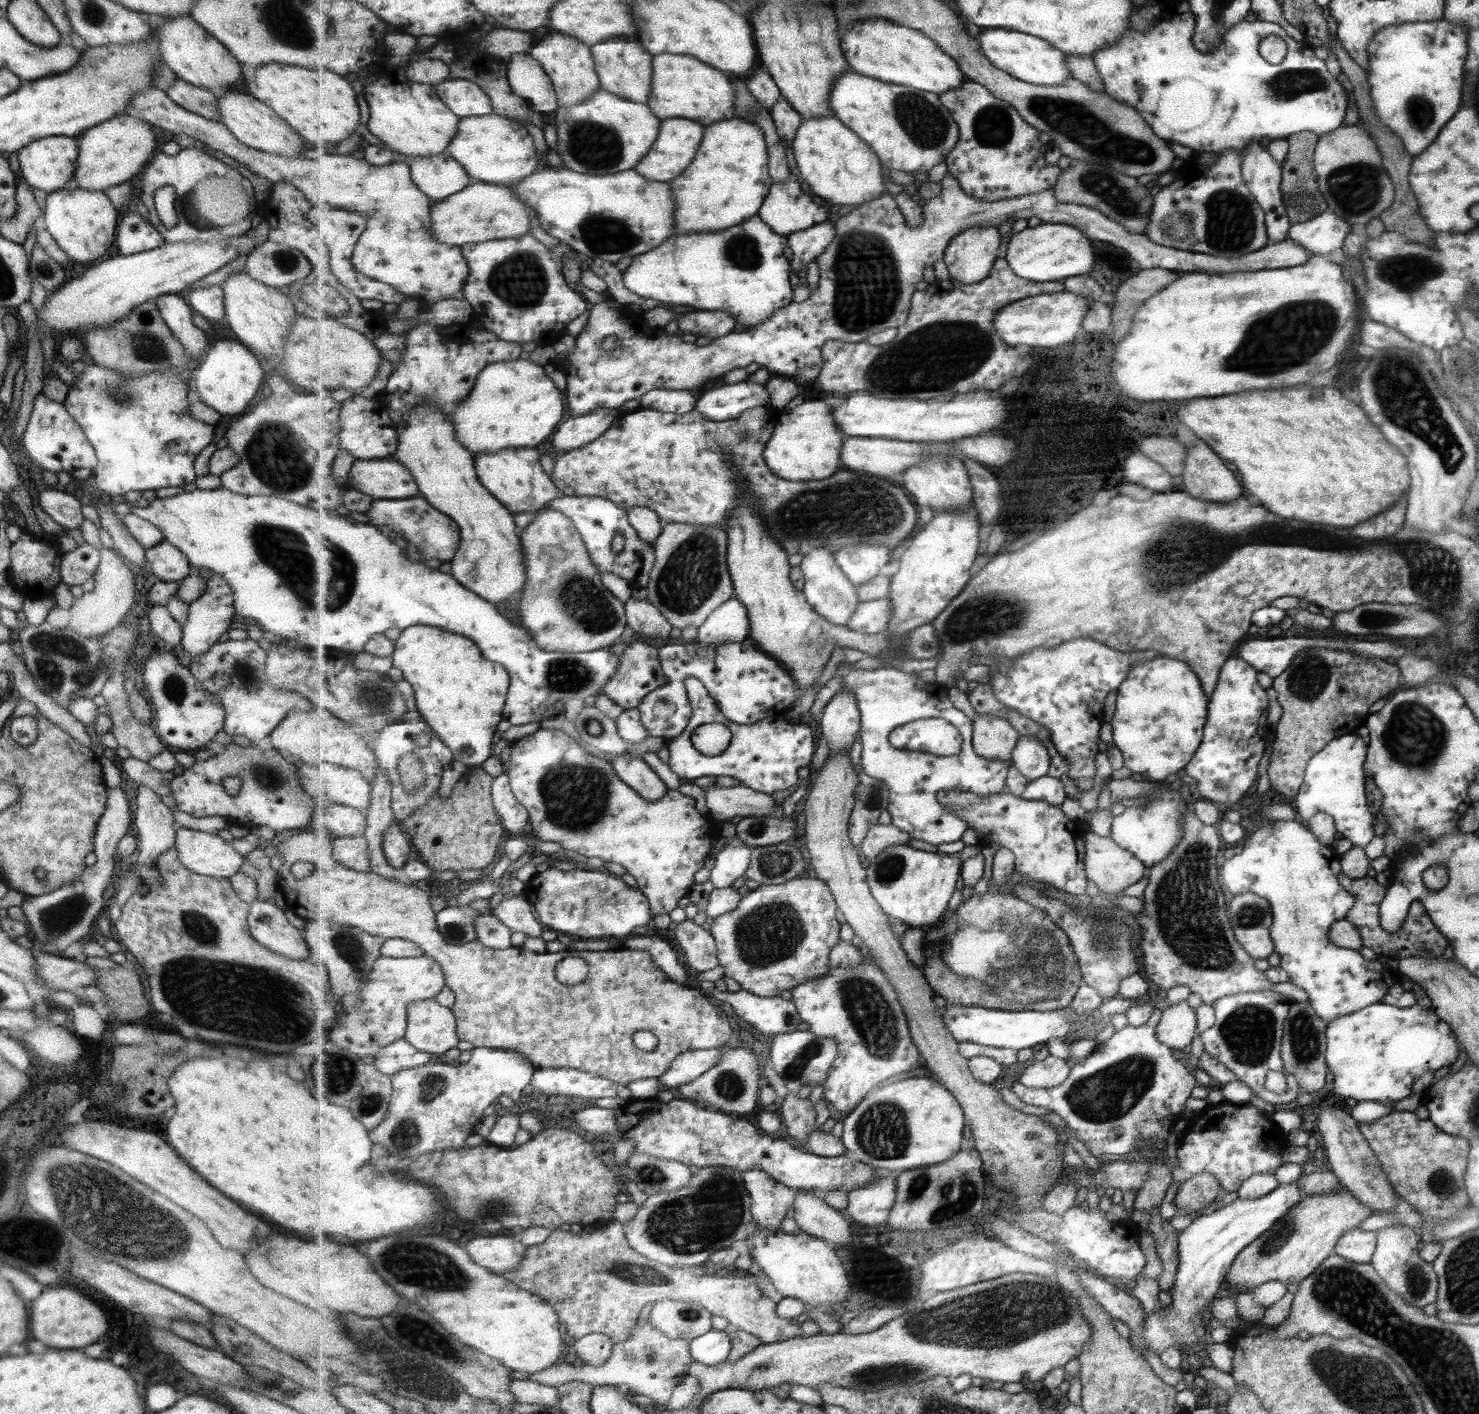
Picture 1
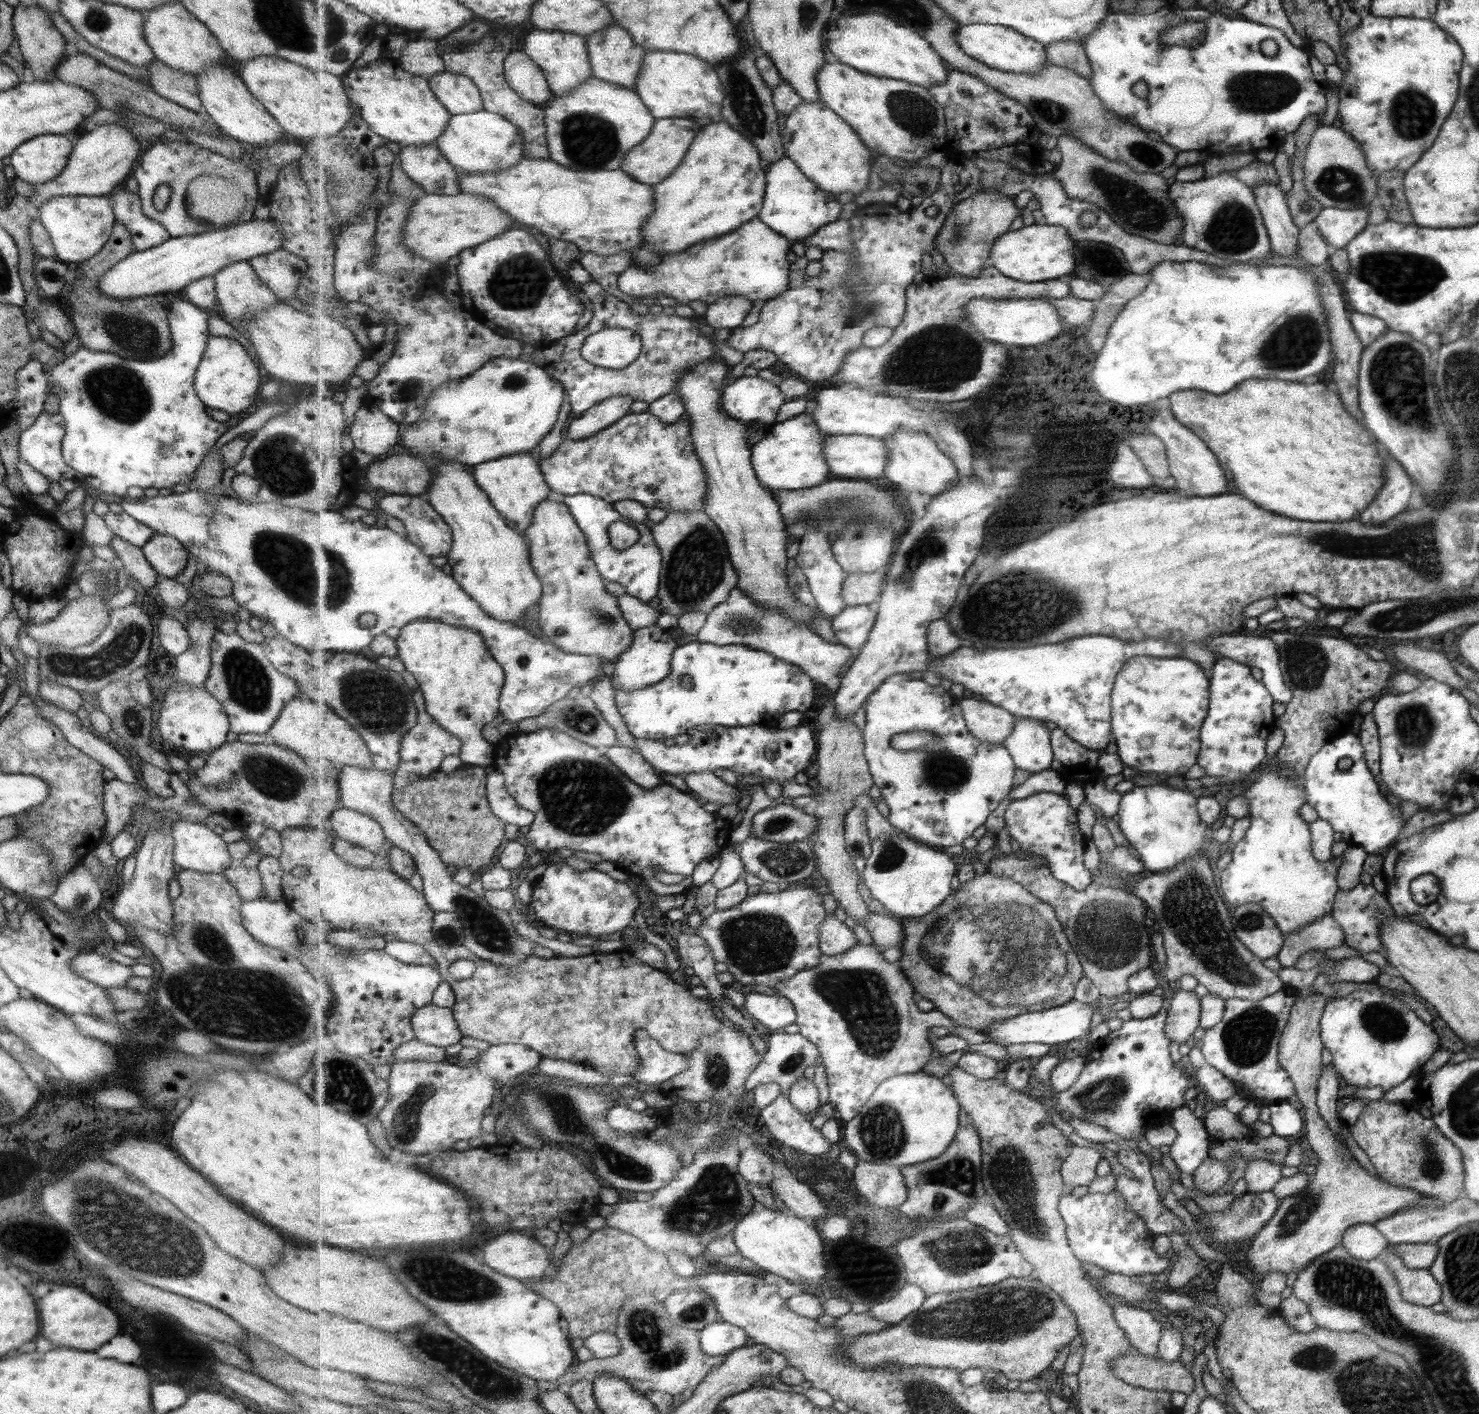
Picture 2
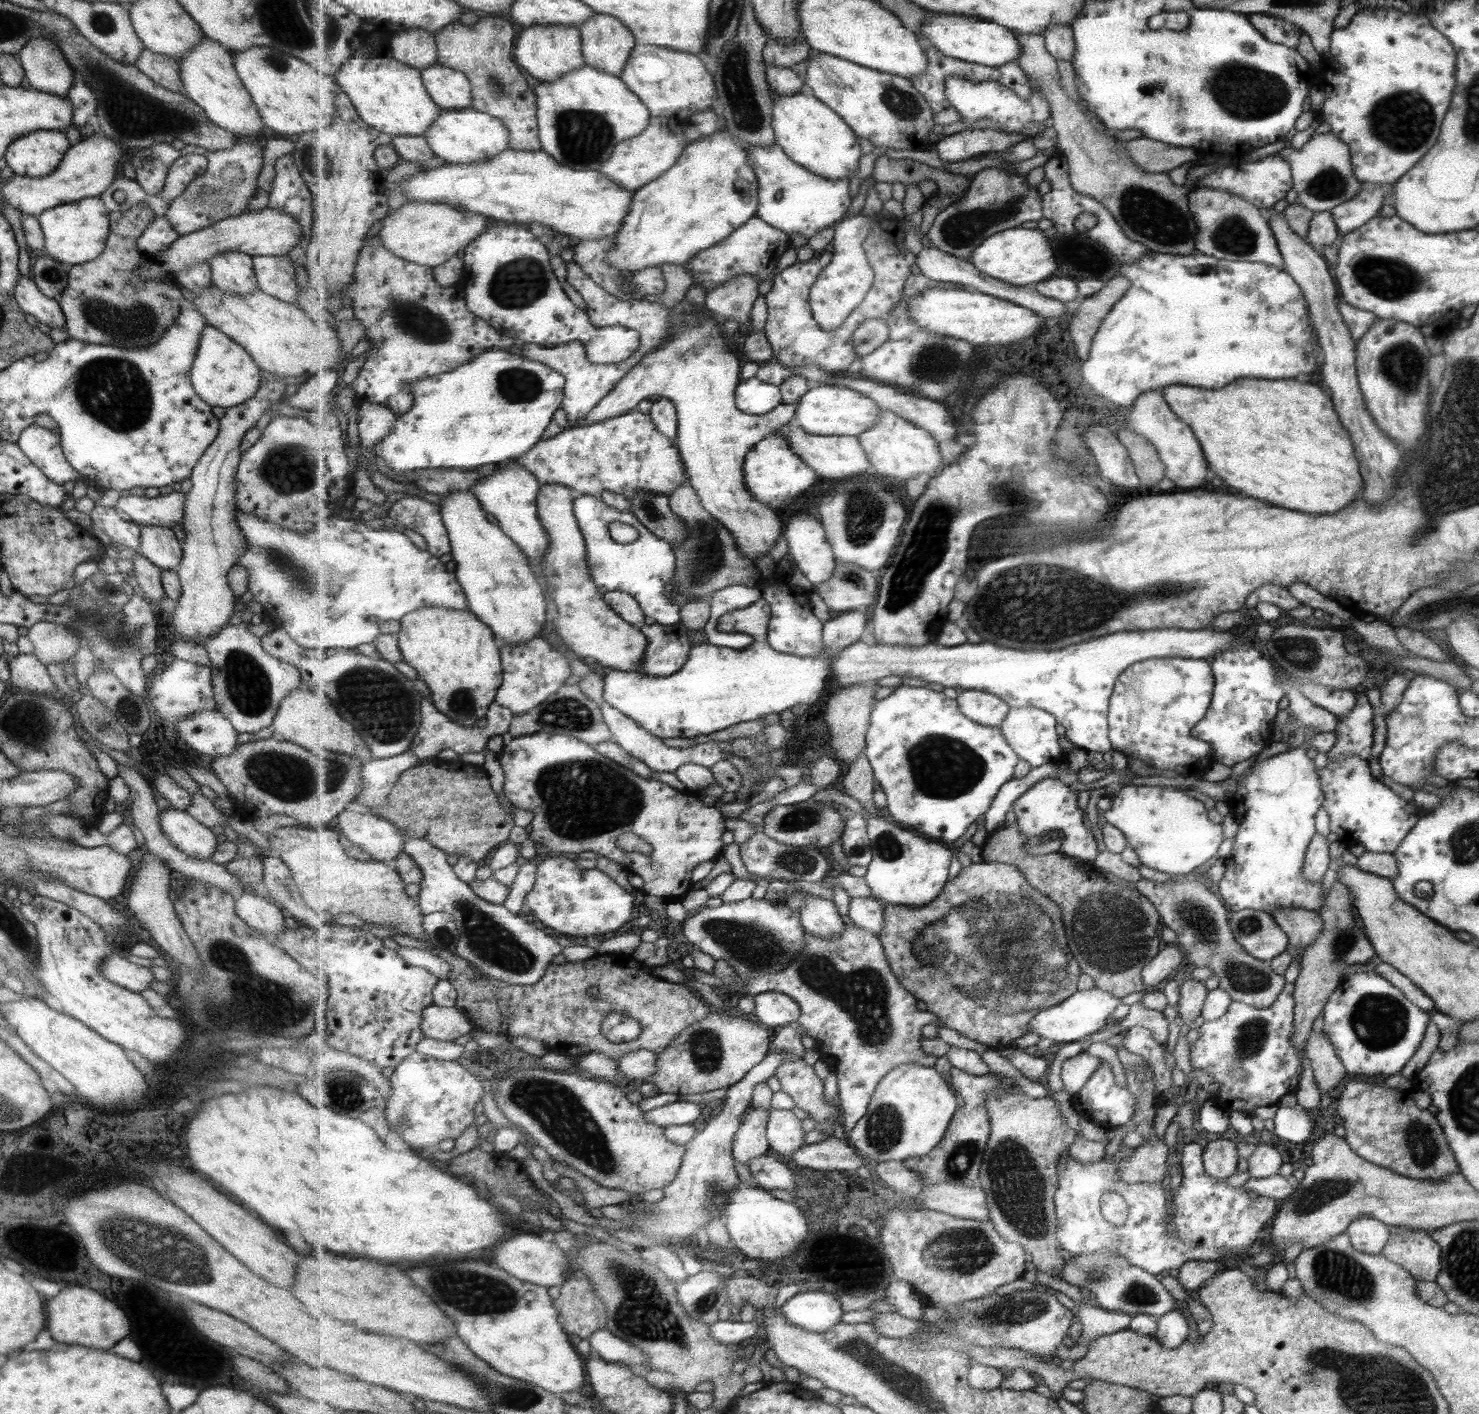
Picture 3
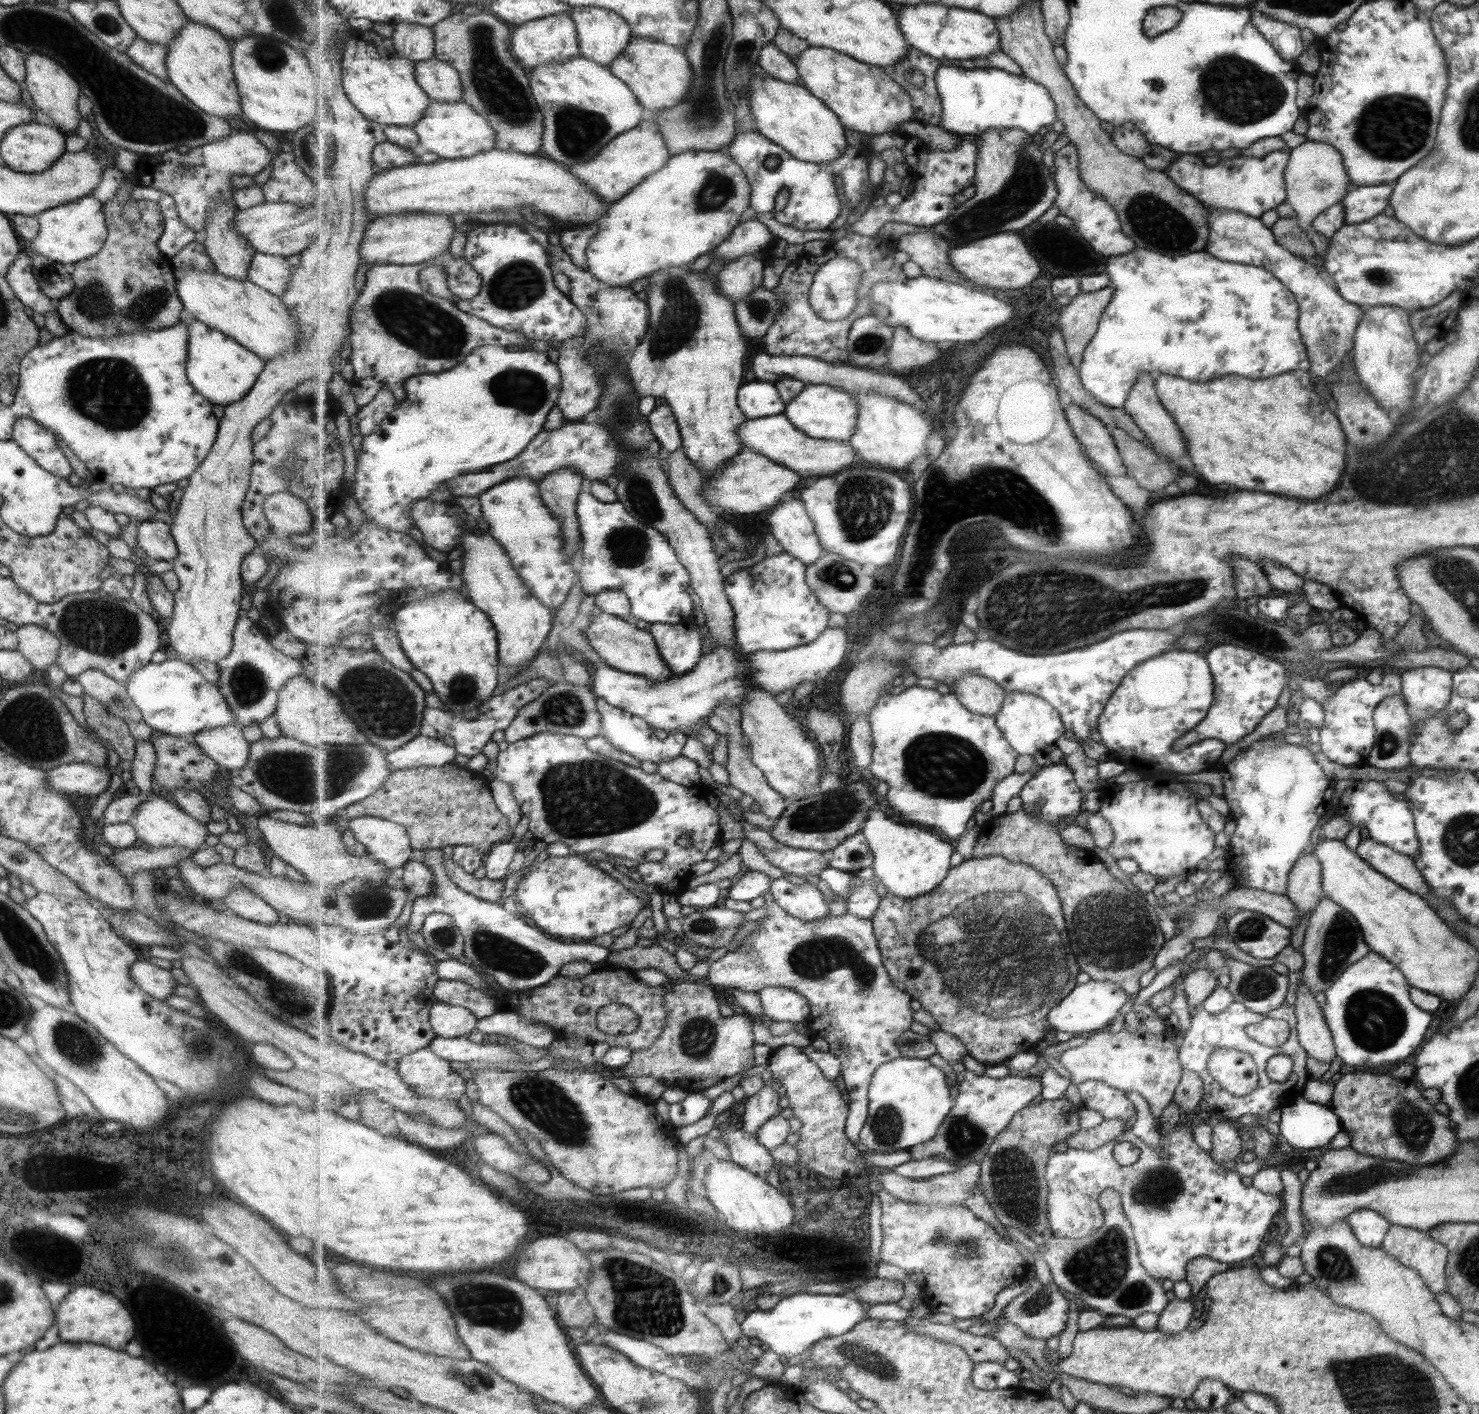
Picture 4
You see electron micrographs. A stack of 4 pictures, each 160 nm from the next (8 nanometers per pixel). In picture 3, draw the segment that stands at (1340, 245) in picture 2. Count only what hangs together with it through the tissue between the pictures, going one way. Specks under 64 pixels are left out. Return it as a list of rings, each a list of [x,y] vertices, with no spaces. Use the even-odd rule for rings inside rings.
[[[1360,190],[1351,200],[1328,211],[1331,213],[1339,236],[1343,237],[1366,225],[1370,218],[1378,214],[1384,202],[1385,198],[1381,196],[1381,190],[1371,190],[1371,192]]]

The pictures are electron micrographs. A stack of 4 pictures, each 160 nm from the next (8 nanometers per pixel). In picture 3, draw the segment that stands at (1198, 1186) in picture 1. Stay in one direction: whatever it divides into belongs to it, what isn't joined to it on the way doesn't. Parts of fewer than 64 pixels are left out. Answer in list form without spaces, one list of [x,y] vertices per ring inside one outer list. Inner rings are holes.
[[[1217,1137],[1209,1141],[1202,1152],[1202,1165],[1205,1173],[1211,1178],[1223,1181],[1236,1172],[1238,1151],[1235,1150],[1235,1141],[1227,1137]]]

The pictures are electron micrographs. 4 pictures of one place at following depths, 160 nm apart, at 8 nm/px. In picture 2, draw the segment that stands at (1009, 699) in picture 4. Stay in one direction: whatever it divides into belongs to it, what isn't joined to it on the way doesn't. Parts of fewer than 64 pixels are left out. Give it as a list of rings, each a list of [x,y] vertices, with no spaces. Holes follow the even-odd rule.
[[[1036,719],[1016,720],[1015,731],[1004,746],[1014,758],[1017,769],[1037,774],[1053,768],[1055,751],[1051,732]]]

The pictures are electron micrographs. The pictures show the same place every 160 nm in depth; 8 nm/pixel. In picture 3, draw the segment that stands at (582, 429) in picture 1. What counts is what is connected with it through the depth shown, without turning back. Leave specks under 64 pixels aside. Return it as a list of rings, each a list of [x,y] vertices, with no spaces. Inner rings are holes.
[[[682,301],[674,310],[676,316],[672,316],[674,328],[672,339],[645,357],[643,363],[639,363],[635,369],[631,370],[631,373],[627,374],[589,413],[587,424],[629,414],[645,399],[670,398],[677,405],[678,410],[679,424],[676,442],[686,464],[691,484],[701,497],[701,505],[731,531],[743,556],[755,562],[760,556],[769,555],[773,546],[777,544],[777,540],[781,540],[781,536],[785,534],[786,521],[781,520],[777,509],[771,508],[769,504],[763,504],[764,502],[750,491],[746,483],[746,456],[758,442],[770,435],[775,435],[783,426],[787,426],[793,418],[796,418],[799,404],[782,403],[769,414],[761,416],[739,410],[736,403],[736,390],[742,381],[740,375],[743,367],[741,368],[739,358],[733,355],[735,352],[731,352],[730,347],[727,346],[729,339],[723,333],[722,323],[715,316],[713,319],[707,318],[705,314],[703,317],[700,316],[701,312],[697,312],[696,307],[690,306],[687,302]],[[687,315],[695,315],[700,320],[700,324],[686,326],[684,320]]]

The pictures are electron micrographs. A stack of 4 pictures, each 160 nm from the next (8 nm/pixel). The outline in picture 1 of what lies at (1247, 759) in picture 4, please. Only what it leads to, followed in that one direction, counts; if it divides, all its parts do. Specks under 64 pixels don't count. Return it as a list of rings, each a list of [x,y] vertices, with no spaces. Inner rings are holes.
[[[1293,820],[1266,821],[1265,825],[1257,828],[1242,845],[1243,848],[1239,854],[1233,856],[1232,858],[1225,859],[1224,863],[1221,864],[1222,873],[1219,875],[1220,882],[1222,883],[1223,888],[1225,888],[1225,890],[1229,890],[1233,896],[1248,892],[1267,899],[1273,914],[1273,924],[1270,926],[1270,939],[1274,945],[1274,953],[1280,958],[1278,967],[1286,972],[1289,983],[1305,991],[1306,1003],[1315,1011],[1315,1014],[1323,1022],[1327,1023],[1335,1020],[1336,1018],[1347,1016],[1355,1010],[1366,1008],[1366,1006],[1375,1004],[1376,1002],[1381,1003],[1382,1000],[1384,1000],[1384,996],[1388,993],[1387,991],[1389,991],[1391,987],[1399,984],[1399,976],[1397,973],[1386,969],[1384,964],[1377,960],[1365,960],[1359,953],[1359,950],[1356,951],[1348,949],[1347,947],[1340,947],[1328,939],[1330,926],[1332,926],[1334,922],[1344,919],[1348,912],[1350,912],[1350,909],[1354,906],[1354,896],[1351,893],[1344,891],[1343,887],[1337,883],[1337,874],[1340,873],[1340,865],[1337,864],[1336,855],[1332,853],[1329,846],[1323,846],[1319,843],[1315,838],[1315,835],[1305,826],[1304,821]]]

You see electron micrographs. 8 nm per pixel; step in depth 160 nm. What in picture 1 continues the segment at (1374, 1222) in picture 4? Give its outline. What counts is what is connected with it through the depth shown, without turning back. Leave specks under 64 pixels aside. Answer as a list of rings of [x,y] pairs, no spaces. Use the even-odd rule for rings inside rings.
[[[1359,1228],[1344,1233],[1334,1247],[1334,1254],[1355,1264],[1368,1264],[1377,1245],[1377,1234]]]

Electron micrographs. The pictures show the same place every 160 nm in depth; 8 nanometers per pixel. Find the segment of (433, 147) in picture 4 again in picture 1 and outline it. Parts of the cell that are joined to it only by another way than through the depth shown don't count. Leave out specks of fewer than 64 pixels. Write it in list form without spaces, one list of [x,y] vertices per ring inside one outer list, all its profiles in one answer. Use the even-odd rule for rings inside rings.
[[[495,112],[485,116],[462,118],[459,134],[448,151],[476,182],[509,186],[525,180],[540,168],[537,148],[523,123]]]

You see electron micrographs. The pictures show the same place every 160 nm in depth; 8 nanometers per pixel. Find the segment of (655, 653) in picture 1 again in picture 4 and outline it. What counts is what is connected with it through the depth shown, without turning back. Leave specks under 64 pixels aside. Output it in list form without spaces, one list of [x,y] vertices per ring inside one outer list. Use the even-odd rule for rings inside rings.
[[[689,624],[684,627],[652,627],[650,633],[658,643],[658,649],[674,676],[687,674],[702,659],[703,636]]]

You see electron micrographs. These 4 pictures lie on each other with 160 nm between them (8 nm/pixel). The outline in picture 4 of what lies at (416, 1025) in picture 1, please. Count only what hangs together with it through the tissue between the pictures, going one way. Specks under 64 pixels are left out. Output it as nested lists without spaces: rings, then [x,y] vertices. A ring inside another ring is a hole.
[[[437,1001],[431,1009],[430,1021],[437,1037],[459,1038],[473,1032],[480,1019],[469,1008]]]

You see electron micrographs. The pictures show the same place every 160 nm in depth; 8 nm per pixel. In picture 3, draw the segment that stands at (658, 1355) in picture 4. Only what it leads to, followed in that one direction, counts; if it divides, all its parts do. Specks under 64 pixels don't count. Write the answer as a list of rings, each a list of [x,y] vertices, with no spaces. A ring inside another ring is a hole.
[[[607,1329],[599,1330],[590,1339],[591,1348],[609,1362],[620,1362],[629,1366],[643,1364],[647,1366],[648,1356],[638,1347],[615,1336]]]

